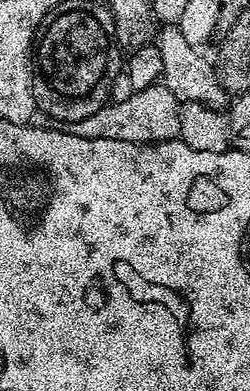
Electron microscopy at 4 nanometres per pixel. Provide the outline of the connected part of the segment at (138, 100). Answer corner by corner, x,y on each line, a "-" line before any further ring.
159,82
139,92
135,91
132,98
124,102
107,102
103,108
96,110
96,114
88,114
88,118
66,124
64,130
80,138
112,138
137,144
176,140
180,137
180,101
174,97
172,90

